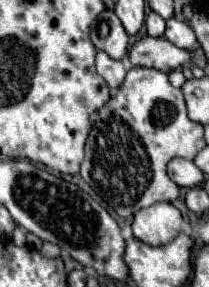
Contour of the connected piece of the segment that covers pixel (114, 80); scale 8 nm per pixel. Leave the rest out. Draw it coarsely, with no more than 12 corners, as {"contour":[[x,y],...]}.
{"contour":[[105,52],[97,54],[97,72],[115,90],[125,78],[125,66]]}

